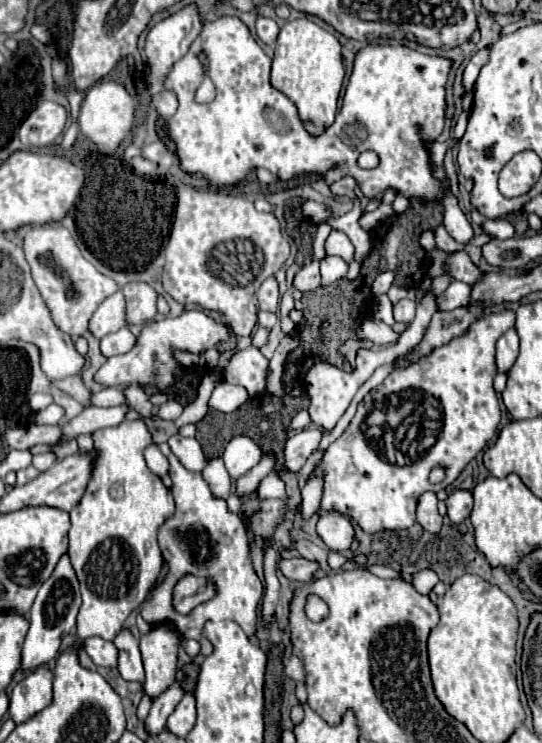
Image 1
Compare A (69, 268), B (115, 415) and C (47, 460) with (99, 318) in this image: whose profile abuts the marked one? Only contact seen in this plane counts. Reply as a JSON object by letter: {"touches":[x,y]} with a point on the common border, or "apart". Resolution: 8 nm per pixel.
{"A":{"touches":[97,308]},"B":"apart","C":"apart"}

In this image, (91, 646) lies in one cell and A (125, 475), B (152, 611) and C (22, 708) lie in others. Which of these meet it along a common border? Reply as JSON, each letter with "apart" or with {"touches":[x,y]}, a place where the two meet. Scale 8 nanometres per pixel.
{"A":{"touches":[96,636]},"B":"apart","C":"apart"}

